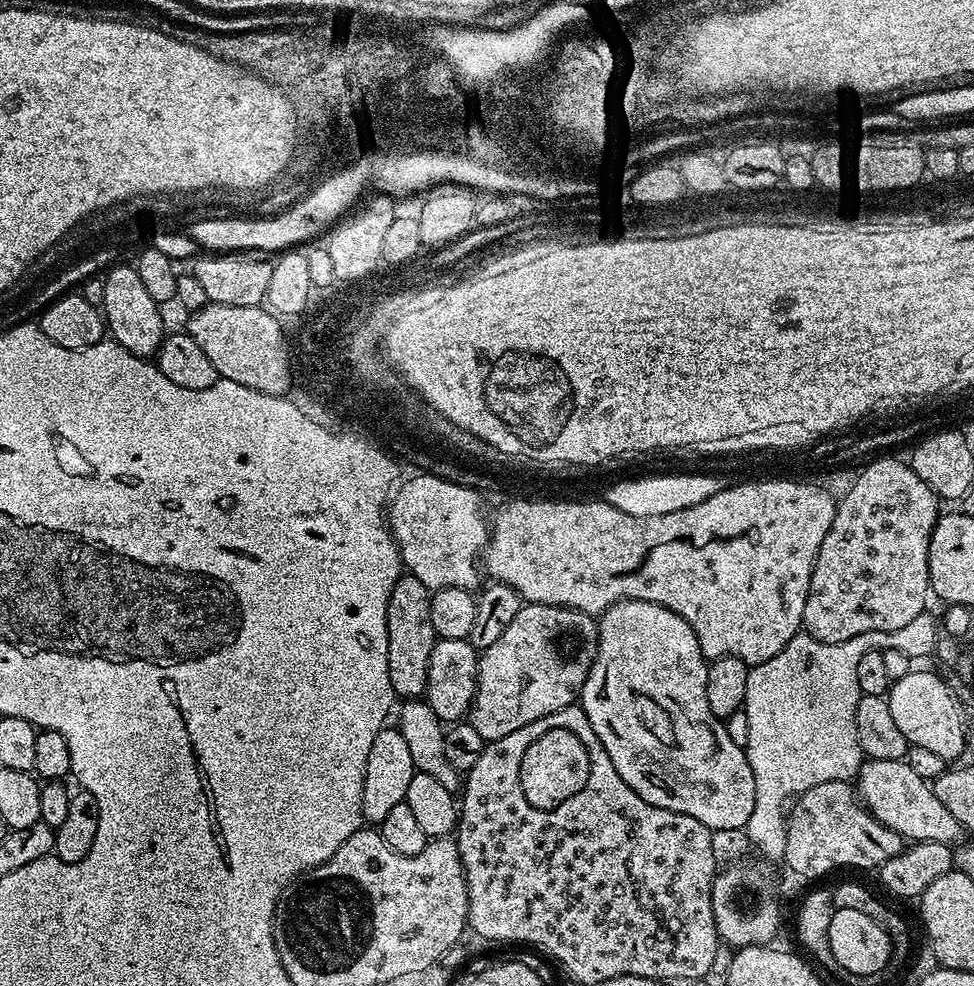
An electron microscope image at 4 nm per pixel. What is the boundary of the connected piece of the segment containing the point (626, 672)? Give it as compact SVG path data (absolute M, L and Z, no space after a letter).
M619 600L611 604L606 611L598 617L596 630L596 656L592 660L590 672L586 682L582 686L578 697L579 707L583 708L586 718L590 718L590 726L594 734L598 734L598 742L610 754L610 762L614 762L614 770L646 802L650 802L659 808L674 810L678 814L690 814L690 818L698 818L702 826L711 828L713 833L732 832L735 828L747 829L750 822L750 814L754 814L754 770L750 770L747 751L734 745L733 739L727 734L725 721L715 716L710 710L710 702L706 702L706 682L708 681L709 661L704 659L702 650L698 646L698 638L694 630L681 616L674 614L661 604L654 602L642 602L641 600Z

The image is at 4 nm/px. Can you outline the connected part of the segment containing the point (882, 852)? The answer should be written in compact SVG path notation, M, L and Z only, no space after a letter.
M847 780L822 782L822 786L806 790L787 809L786 819L788 829L783 863L800 876L824 876L835 868L876 870L906 847L897 832L872 817Z

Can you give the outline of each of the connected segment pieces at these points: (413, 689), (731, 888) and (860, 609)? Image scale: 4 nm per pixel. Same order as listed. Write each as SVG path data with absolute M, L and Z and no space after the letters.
M402 574L390 590L390 600L386 610L386 630L388 631L388 686L400 698L420 698L426 690L430 650L437 642L437 634L430 622L430 602L432 592L418 578Z
M763 858L755 859L740 860L729 868L721 867L712 883L712 909L716 932L720 935L721 941L727 947L729 944L729 949L732 950L755 944L771 945L775 941L772 939L775 938L776 931L780 928L780 896L776 893L776 872L772 869L775 867Z
M884 454L873 464L868 464L856 476L856 481L848 488L848 493L843 497L839 497L836 513L834 514L834 522L830 526L830 530L826 534L826 538L822 538L822 546L818 550L818 558L814 562L814 570L810 578L810 590L806 594L806 610L804 611L803 631L807 632L816 640L822 642L846 642L846 638L858 638L858 634L870 634L871 632L889 632L890 630L902 630L902 626L906 626L906 622L914 622L914 618L918 618L918 614L925 611L927 600L930 600L930 585L928 582L928 547L930 546L930 538L932 531L936 525L936 521L942 515L942 501L936 496L934 490L930 486L926 486L926 482L922 482L922 478L918 478L918 474L914 474L911 463L900 460L891 460L890 455Z

